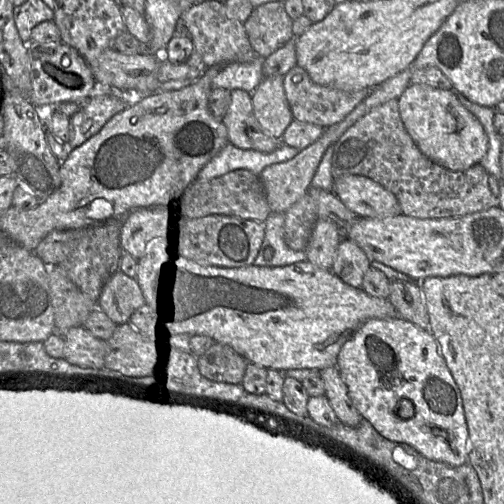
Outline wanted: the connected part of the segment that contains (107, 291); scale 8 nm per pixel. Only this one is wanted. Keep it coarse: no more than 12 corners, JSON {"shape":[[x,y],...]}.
{"shape":[[118,270],[96,307],[122,325],[143,305],[136,279]]}

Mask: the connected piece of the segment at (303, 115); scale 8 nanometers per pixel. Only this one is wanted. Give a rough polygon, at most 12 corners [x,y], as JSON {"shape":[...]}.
{"shape":[[295,65],[283,87],[294,120],[342,121],[372,90],[316,84]]}

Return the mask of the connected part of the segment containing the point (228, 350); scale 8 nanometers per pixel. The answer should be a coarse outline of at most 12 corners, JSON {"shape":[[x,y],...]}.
{"shape":[[213,342],[200,357],[209,380],[240,384],[249,362]]}

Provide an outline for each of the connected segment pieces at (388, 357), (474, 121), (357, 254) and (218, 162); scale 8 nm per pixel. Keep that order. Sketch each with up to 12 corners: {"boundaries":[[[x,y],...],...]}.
{"boundaries":[[[367,320],[337,367],[382,436],[468,462],[461,393],[429,329]],[[450,90],[398,99],[421,153],[452,171],[480,164],[488,136]],[[342,237],[332,272],[362,288],[372,261],[352,240]],[[228,142],[202,168],[196,184],[235,170],[260,175],[299,152],[283,143],[271,153]]]}

